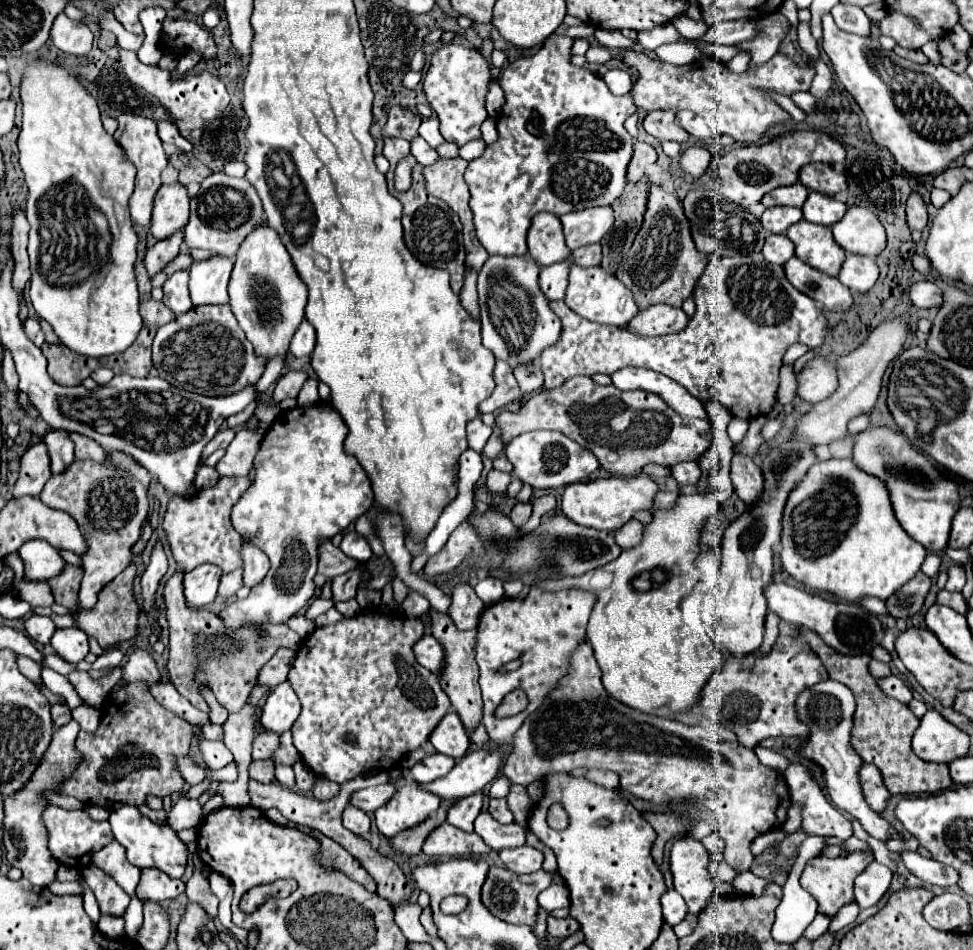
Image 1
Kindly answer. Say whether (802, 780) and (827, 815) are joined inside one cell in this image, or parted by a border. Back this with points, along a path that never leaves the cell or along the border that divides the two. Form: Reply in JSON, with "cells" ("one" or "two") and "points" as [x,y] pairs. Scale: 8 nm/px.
{"cells":"one","points":[[809,783]]}

